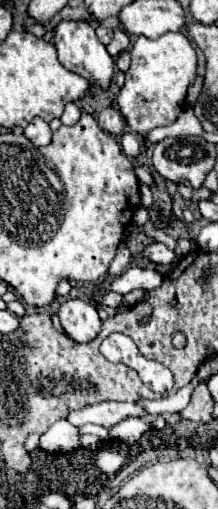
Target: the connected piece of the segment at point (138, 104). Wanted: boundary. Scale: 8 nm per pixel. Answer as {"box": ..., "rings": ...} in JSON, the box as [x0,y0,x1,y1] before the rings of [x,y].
{"box":[117,33,197,137],"rings":[[[165,33],[157,39],[139,37],[131,49],[131,67],[125,73],[125,85],[117,99],[127,125],[139,137],[147,137],[155,127],[171,125],[183,109],[187,87],[195,79],[195,69],[197,55],[183,33]]]}

